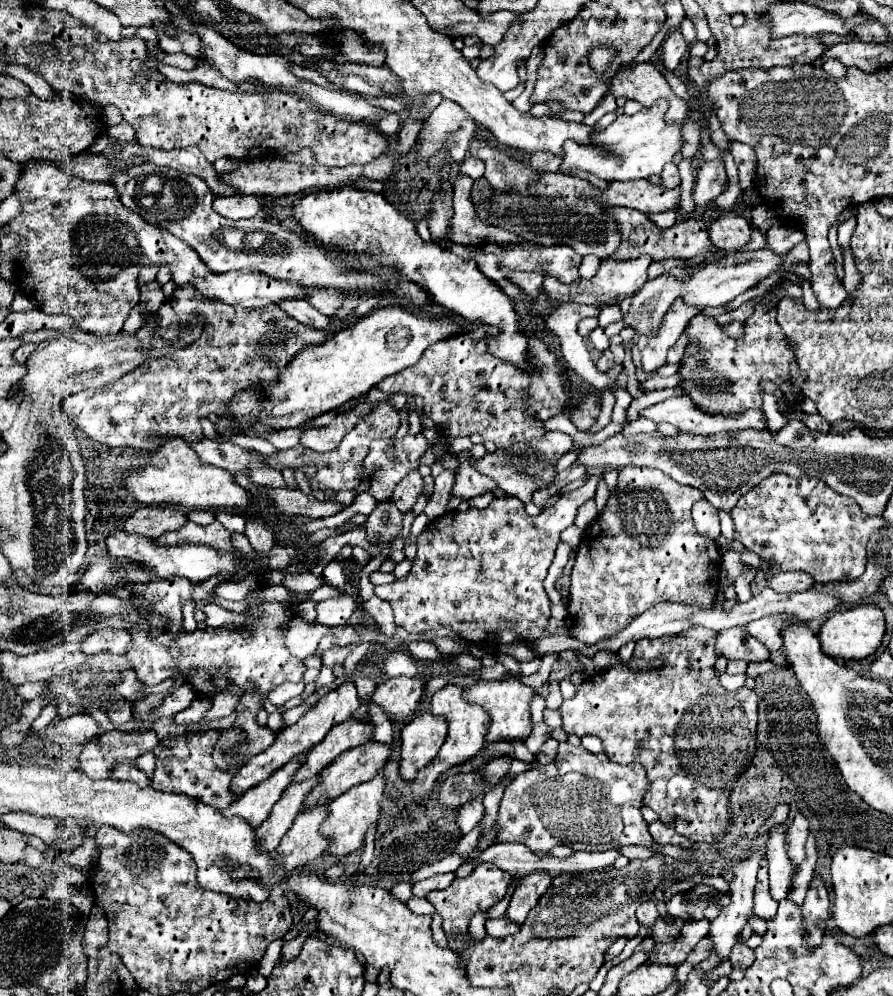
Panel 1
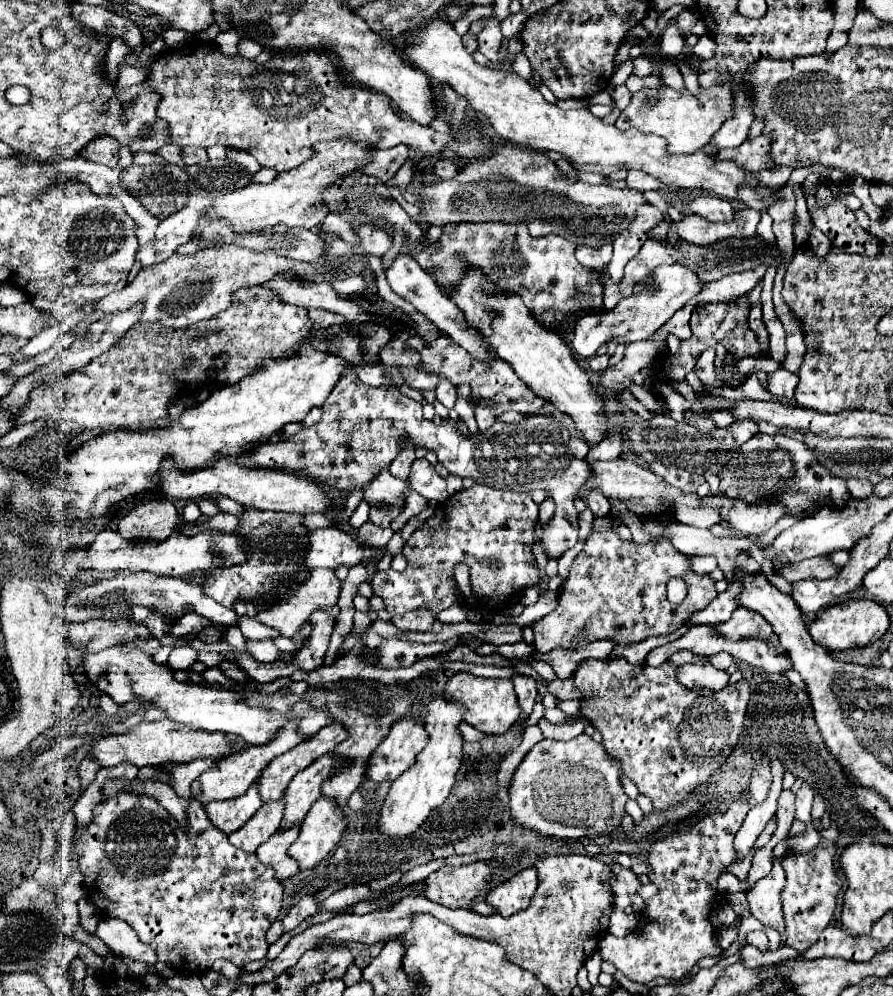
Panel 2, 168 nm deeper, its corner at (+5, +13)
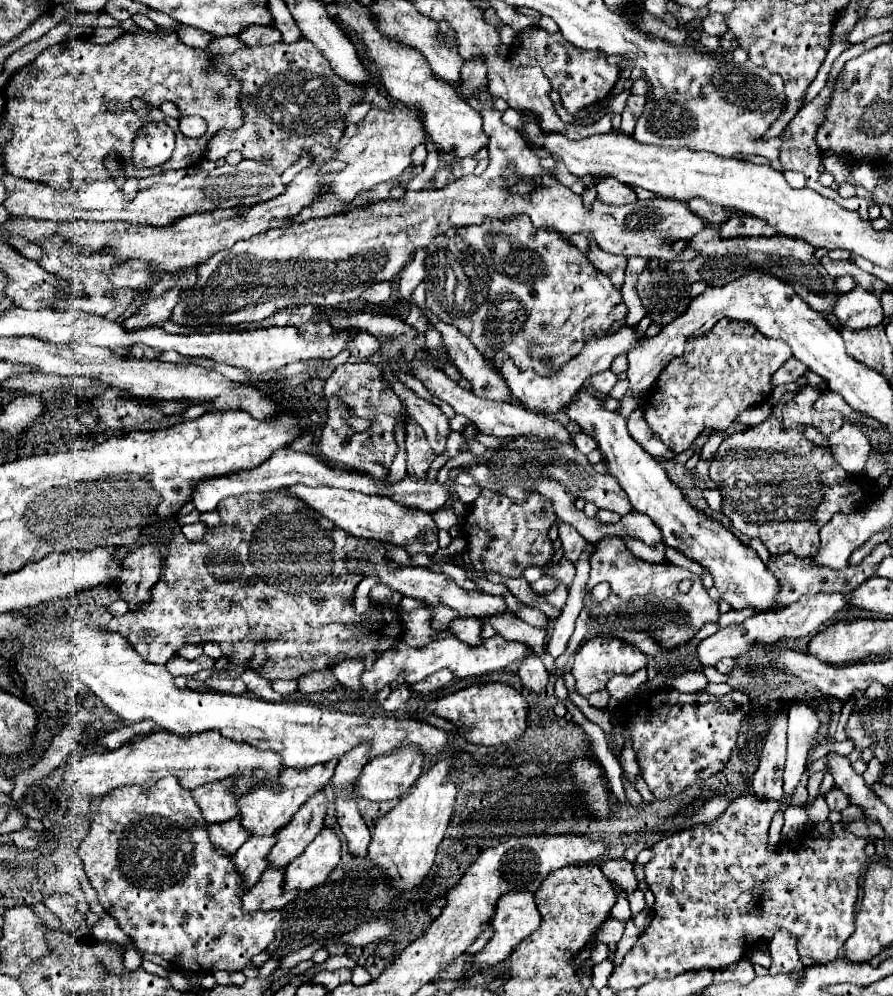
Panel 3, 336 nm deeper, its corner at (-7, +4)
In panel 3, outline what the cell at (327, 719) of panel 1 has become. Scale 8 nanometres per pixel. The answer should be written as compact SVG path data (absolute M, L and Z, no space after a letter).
M235 778L205 784L191 791L207 824L227 822L239 814L235 806L241 796L235 796L231 786L235 786Z

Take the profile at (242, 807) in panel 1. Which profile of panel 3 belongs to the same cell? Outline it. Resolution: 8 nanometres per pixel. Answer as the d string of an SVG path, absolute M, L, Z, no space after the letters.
M231 818L223 824L207 824L207 832L211 844L223 852L229 852L229 856L235 854L249 838L249 832L239 824L239 818Z

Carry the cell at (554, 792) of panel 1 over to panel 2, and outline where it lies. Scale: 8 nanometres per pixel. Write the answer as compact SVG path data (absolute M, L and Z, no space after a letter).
M579 735L579 737L575 737L575 739L571 739L571 741L553 741L553 739L543 739L543 741L539 741L527 755L525 755L525 759L521 761L521 765L515 769L515 775L513 775L513 781L511 781L511 787L509 787L509 809L511 809L511 817L513 817L513 823L515 825L519 825L519 827L525 827L525 829L531 829L531 831L537 831L539 835L545 835L547 837L547 825L555 825L555 831L557 831L557 827L561 827L561 833L563 833L563 827L581 827L581 829L587 829L587 827L593 827L595 829L595 835L609 835L609 833L613 833L619 825L621 825L621 817L625 815L625 803L629 801L629 797L625 795L625 791L623 791L623 785L621 785L621 775L623 773L623 769L621 769L621 763L619 763L619 759L611 759L607 753L605 753L605 749L603 749L603 745L601 743L595 743L589 735Z

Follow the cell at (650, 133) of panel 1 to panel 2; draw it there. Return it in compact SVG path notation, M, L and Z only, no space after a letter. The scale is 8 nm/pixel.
M717 85L711 89L699 89L699 95L691 95L689 91L677 93L671 87L657 87L657 89L641 89L631 97L631 103L623 109L623 113L617 119L617 127L635 127L643 133L653 133L663 139L667 139L667 151L671 153L695 153L697 149L705 147L711 139L711 135L721 127L725 119L731 117L731 87L729 85Z

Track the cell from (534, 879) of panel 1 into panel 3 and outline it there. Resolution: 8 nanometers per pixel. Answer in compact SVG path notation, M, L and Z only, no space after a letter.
M507 892L499 898L495 916L493 916L493 938L473 956L473 966L471 972L483 972L483 968L493 968L495 964L501 964L503 960L507 960L513 952L515 946L519 946L521 940L525 940L531 932L535 932L539 928L539 912L535 908L535 896L531 892Z

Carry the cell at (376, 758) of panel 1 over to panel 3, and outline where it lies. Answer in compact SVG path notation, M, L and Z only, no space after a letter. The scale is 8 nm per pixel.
M323 792L311 796L299 808L299 812L291 818L291 822L277 832L277 842L271 848L271 856L269 856L271 868L285 868L297 856L303 854L303 850L321 832L325 810L327 810L327 798Z

